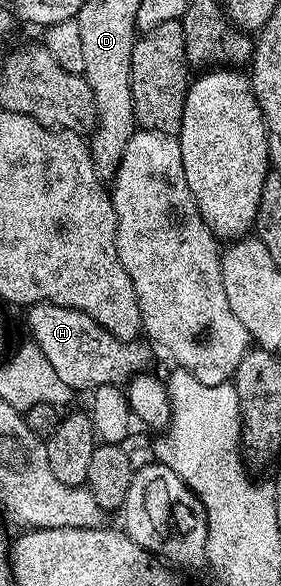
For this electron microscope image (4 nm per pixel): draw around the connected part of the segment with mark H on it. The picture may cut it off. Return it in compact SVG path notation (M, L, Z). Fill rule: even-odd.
M41 301L27 306L26 313L28 313L28 329L32 332L31 340L42 351L42 355L48 360L50 367L54 367L54 371L58 371L58 379L62 379L62 383L66 383L69 387L87 383L88 357L101 357L102 360L113 361L116 365L129 365L132 371L144 371L149 368L147 365L152 353L146 346L139 345L136 339L125 343L119 336L106 331L103 326L80 309L72 309L68 305L53 305L50 301Z

